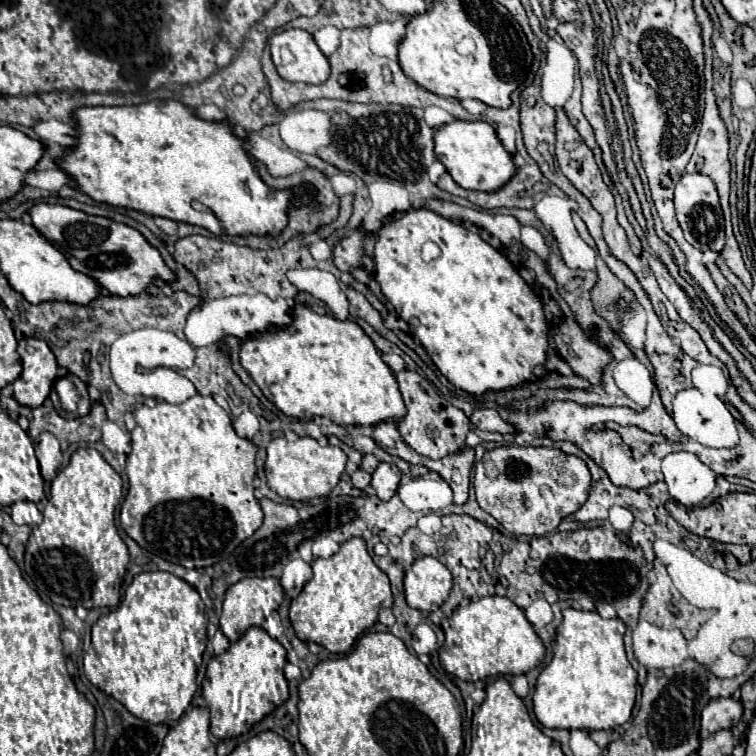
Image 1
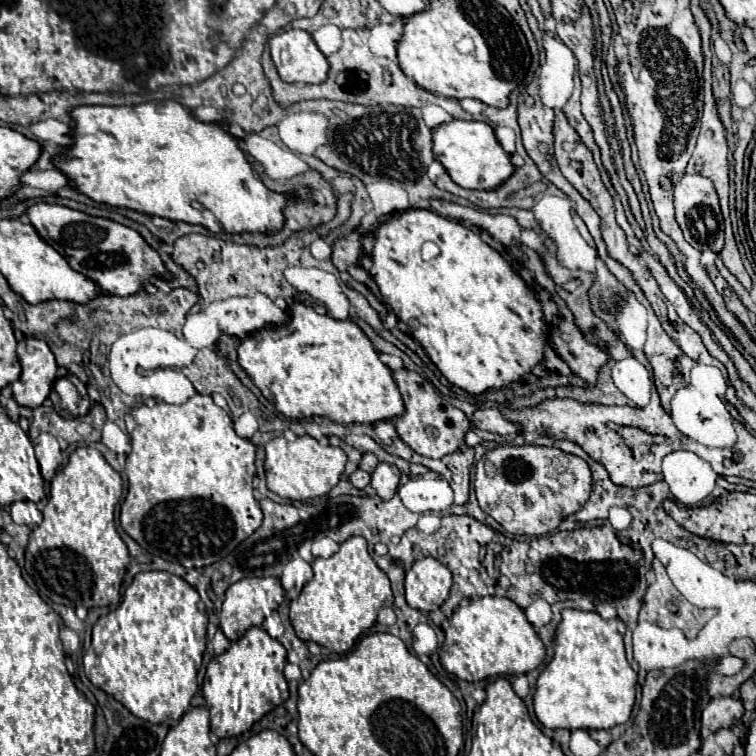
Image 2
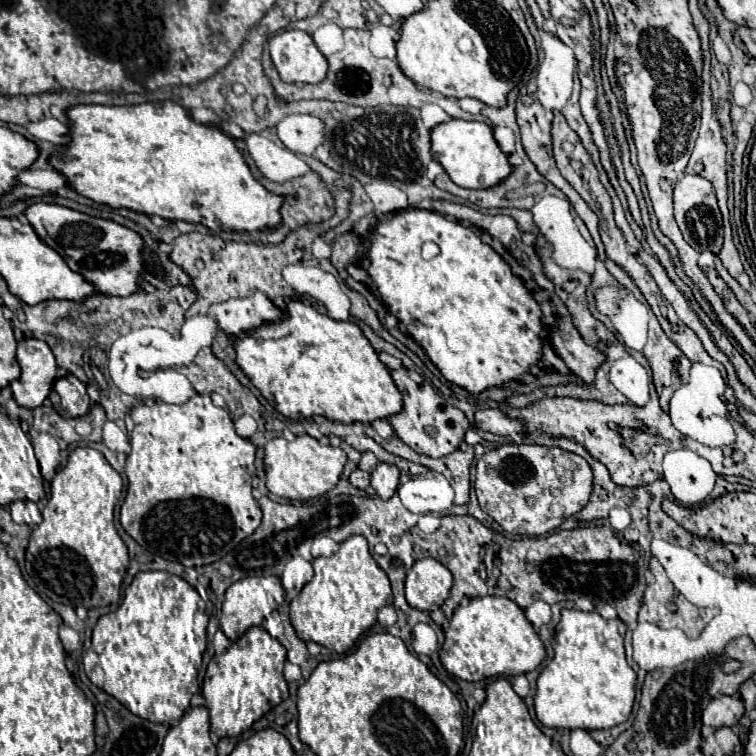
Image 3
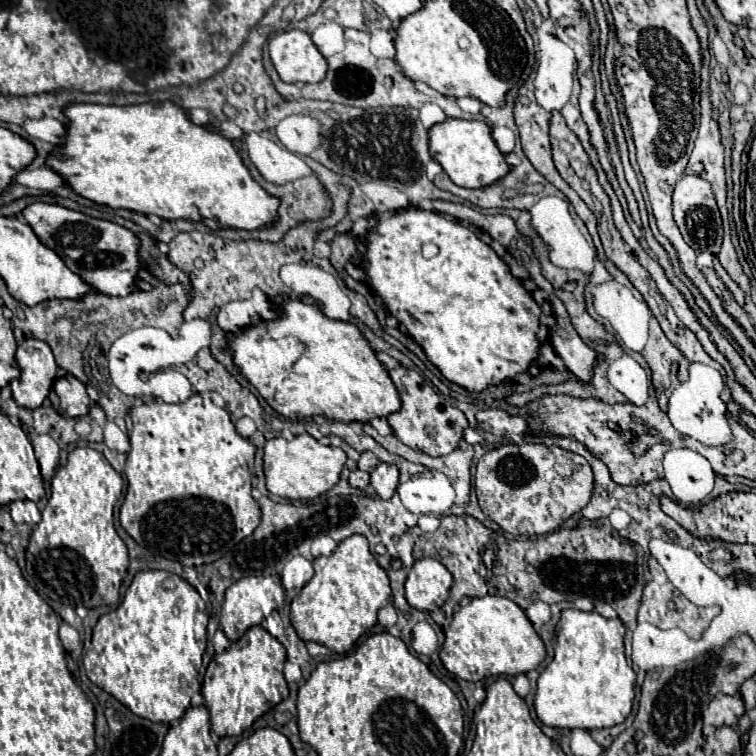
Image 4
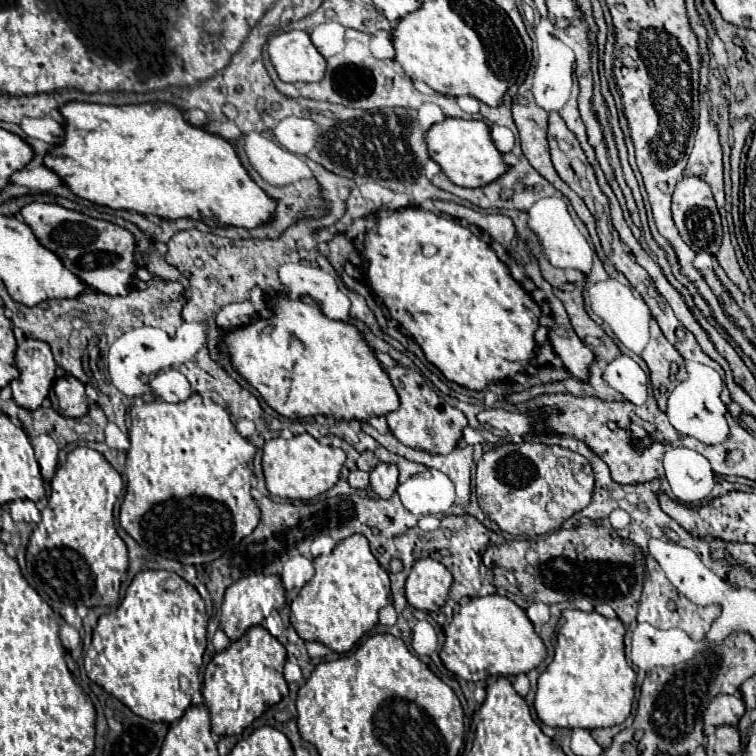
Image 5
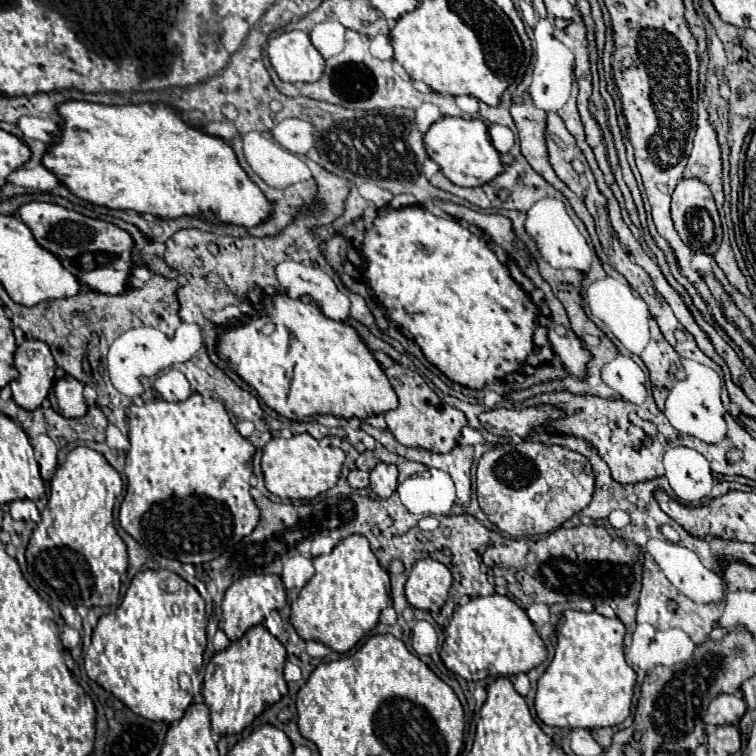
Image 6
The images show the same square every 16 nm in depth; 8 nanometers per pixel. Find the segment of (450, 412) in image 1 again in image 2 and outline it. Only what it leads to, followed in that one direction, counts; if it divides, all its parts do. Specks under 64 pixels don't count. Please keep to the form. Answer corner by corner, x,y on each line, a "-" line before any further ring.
396,370
392,372
394,382
398,384
398,390
402,394
404,400
404,414
390,418
390,422
394,424
400,440
404,444
408,444
412,450
430,456
430,458
440,458
446,454
456,452
456,448
462,446
466,432
470,430
470,420
466,418
466,414
458,408
454,408
452,404
448,404
444,398
440,398
434,390
434,386
424,380
418,372
414,370

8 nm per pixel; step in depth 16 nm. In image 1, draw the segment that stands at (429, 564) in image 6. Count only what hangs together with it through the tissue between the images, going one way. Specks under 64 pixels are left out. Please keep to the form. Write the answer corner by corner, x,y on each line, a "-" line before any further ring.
424,556
412,564
404,576
404,590
408,606
420,612
438,610
450,594
452,574
432,556

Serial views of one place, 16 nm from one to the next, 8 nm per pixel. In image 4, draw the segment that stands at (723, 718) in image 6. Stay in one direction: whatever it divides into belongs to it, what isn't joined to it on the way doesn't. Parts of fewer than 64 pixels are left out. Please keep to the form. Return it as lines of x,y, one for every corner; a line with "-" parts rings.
718,694
704,710
704,724
714,728
736,726
742,714
744,714
744,700
740,696

